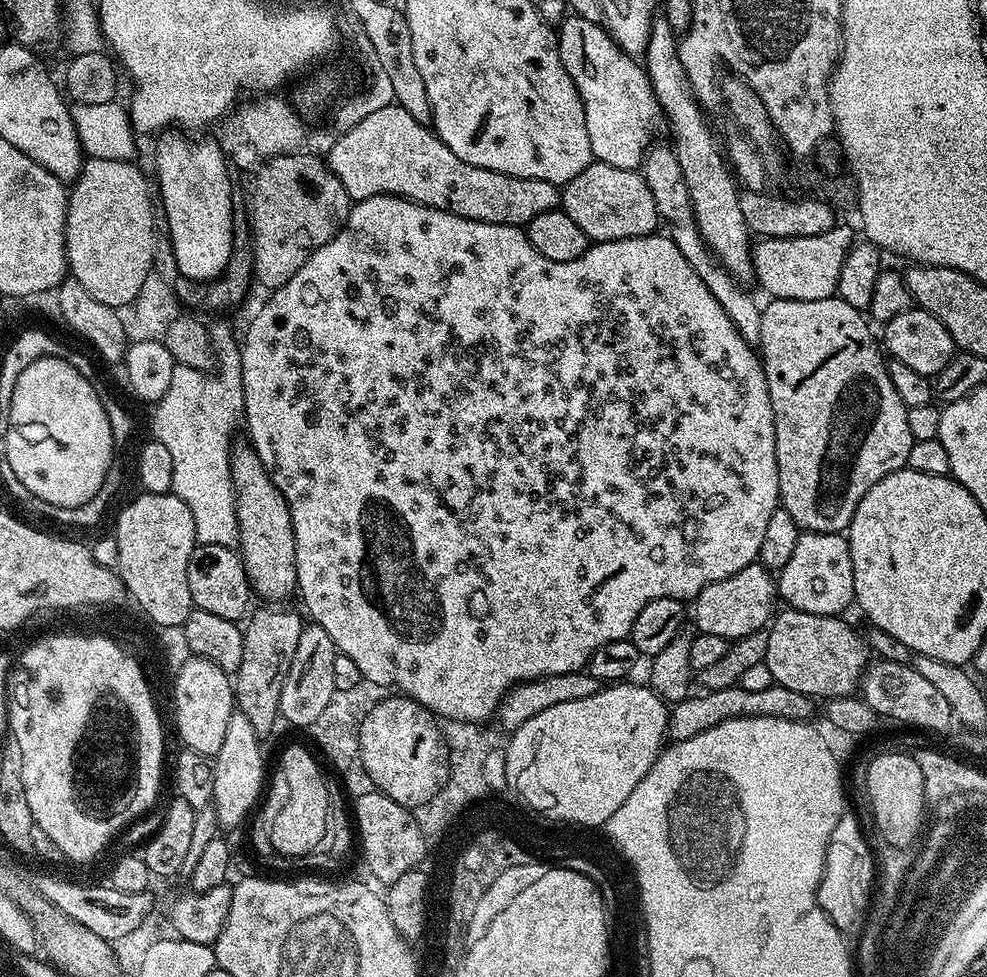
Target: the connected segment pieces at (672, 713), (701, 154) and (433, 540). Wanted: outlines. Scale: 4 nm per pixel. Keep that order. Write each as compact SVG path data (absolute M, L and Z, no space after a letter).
M773 683L766 690L751 691L737 686L718 690L717 692L704 692L692 694L687 699L673 703L668 710L667 739L675 742L694 738L694 734L702 734L702 730L710 730L727 720L739 716L769 716L770 718L786 718L787 720L811 721L813 697L803 696L794 690L786 690L782 685Z
M663 18L652 21L651 38L647 40L647 49L642 57L652 93L660 107L666 128L672 131L671 143L678 162L682 166L682 174L686 178L686 186L690 190L690 202L694 210L694 218L698 230L702 234L704 244L712 253L716 263L737 282L748 282L753 279L752 249L753 241L743 221L739 198L741 191L738 181L725 157L722 148L716 145L712 132L708 129L705 109L692 92L690 82L678 58L678 40L676 33Z
M375 196L375 197L374 197L374 198L366 198L366 199L365 199L365 200L358 200L358 201L355 201L355 203L353 203L353 206L352 206L352 209L351 209L351 210L350 210L350 214L349 214L349 215L348 215L348 221L347 221L347 222L345 222L345 223L344 223L344 225L343 225L343 226L342 226L342 230L341 230L341 231L340 231L340 233L339 233L339 234L337 234L337 236L335 236L335 237L334 237L334 238L330 238L330 242L326 242L326 246L322 246L322 247L321 247L321 248L319 248L319 249L318 249L318 250L314 250L314 254L310 254L310 258L306 258L306 262L305 262L305 263L304 263L304 265L303 265L303 266L302 266L302 270L298 270L298 274L294 274L294 278L290 278L290 282L286 282L286 283L285 283L285 284L283 284L283 286L281 286L281 288L278 288L278 289L275 289L275 291L273 291L273 292L272 292L272 293L271 293L271 295L269 295L269 296L272 296L272 297L270 297L270 298L269 298L269 300L268 300L268 301L266 301L266 302L265 302L265 304L264 304L264 305L262 305L262 306L261 306L261 308L260 308L260 309L258 309L258 310L257 310L257 312L256 312L256 317L254 317L254 318L253 318L253 320L252 320L252 321L250 321L250 322L249 322L249 324L248 324L248 333L246 333L246 334L245 334L245 336L244 336L244 340L243 340L243 336L242 336L242 347L241 347L241 349L240 349L240 386L241 386L241 388L243 388L243 389L244 389L244 410L243 410L243 413L242 413L242 420L243 420L243 423L244 423L244 424L245 424L245 425L246 425L246 424L247 424L247 423L248 423L248 436L249 436L249 438L250 438L250 439L252 439L252 440L249 440L249 441L250 441L250 447L252 447L252 448L253 448L253 450L255 450L255 452L256 452L256 453L257 453L257 454L258 454L258 458L259 458L259 459L260 459L260 461L261 461L261 462L262 462L262 466L266 466L266 470L267 470L267 471L268 471L268 473L269 473L269 474L270 474L270 478L271 478L271 479L272 479L272 481L273 481L273 482L274 482L274 486L278 486L278 490L279 490L279 491L280 491L280 493L281 493L281 494L282 494L282 498L286 498L286 502L287 502L287 503L288 503L288 505L289 505L289 506L290 506L290 518L291 518L291 519L292 519L292 525L293 525L293 526L294 526L294 546L295 546L295 547L296 547L296 586L297 586L297 589L298 589L298 596L301 596L301 598L302 598L302 599L304 599L304 608L305 608L305 609L304 609L304 608L303 608L303 611L304 611L304 612L305 612L305 613L307 613L307 612L306 612L306 611L308 611L308 612L309 612L309 614L310 614L310 615L312 615L312 616L309 616L309 617L310 617L310 620L311 620L311 623L313 623L313 624L317 624L317 625L318 625L318 626L322 626L322 630L326 630L326 634L330 634L330 638L331 638L331 639L332 639L332 641L333 641L333 642L334 642L334 646L335 646L335 647L336 647L336 651L337 651L337 653L339 653L339 655L342 655L342 656L345 656L345 657L346 657L346 658L350 658L350 659L352 659L352 660L353 660L353 661L354 661L354 666L358 666L358 670L359 670L359 671L360 671L360 674L361 674L361 677L363 677L363 679L365 679L365 680L369 680L369 681L370 681L370 682L378 682L378 683L379 683L379 684L381 684L381 685L382 685L382 686L386 686L386 687L387 687L387 688L389 688L389 689L391 689L391 688L393 688L393 689L396 689L396 690L399 690L399 691L400 691L400 692L401 692L401 693L403 693L403 695L406 695L406 696L408 696L408 697L410 697L410 699L412 699L412 700L417 700L417 701L418 701L418 702L419 702L419 703L420 703L420 704L421 704L421 706L423 706L423 707L424 707L424 708L427 708L427 709L428 709L428 711L429 711L429 712L431 712L431 713L433 713L433 714L435 714L435 715L436 715L436 716L437 716L437 717L440 717L440 718L446 718L446 719L458 719L458 720L461 720L461 721L462 721L462 722L464 722L464 723L468 723L468 724L475 724L475 725L477 725L477 726L480 726L480 725L483 725L483 723L482 723L482 722L483 722L483 720L488 720L488 719L489 719L489 720L490 720L490 721L491 721L491 720L492 720L492 719L493 719L493 717L495 717L495 714L496 714L496 709L497 709L497 708L499 708L499 706L500 706L500 702L501 702L501 700L503 700L503 698L504 698L504 696L505 696L505 694L507 694L507 693L508 693L508 691L510 691L510 690L511 690L511 689L512 689L512 687L514 687L514 686L515 686L515 684L524 684L524 683L525 683L525 682L527 682L527 681L528 681L528 680L537 680L537 679L538 679L538 678L542 678L542 677L543 677L543 676L549 676L549 675L550 675L550 674L566 674L566 673L567 673L567 672L579 672L579 671L581 671L581 669L583 669L583 668L584 668L584 667L585 667L585 665L587 665L587 662L588 662L588 659L589 659L589 658L590 658L590 654L594 654L594 650L598 650L598 646L606 646L606 642L618 642L618 641L619 641L619 640L627 640L627 639L629 639L629 637L631 637L631 635L632 635L632 627L633 627L633 626L634 626L634 618L638 618L638 614L642 614L642 606L646 606L646 602L654 602L654 601L655 601L655 600L657 600L657 599L658 599L658 598L674 598L674 599L675 599L675 600L683 600L683 601L685 601L685 602L688 602L688 601L691 601L691 600L692 600L692 599L693 599L693 598L695 598L695 596L697 596L697 594L698 594L698 593L699 593L699 592L700 592L700 591L702 591L702 589L704 589L704 588L705 588L705 587L706 587L706 586L710 586L710 585L711 585L711 584L713 584L713 583L714 583L714 582L722 582L722 578L730 578L730 574L738 574L738 570L742 570L742 569L743 569L743 568L745 568L745 567L746 567L746 566L750 566L750 565L751 565L751 564L755 564L755 563L757 563L757 560L758 560L758 557L759 557L759 554L760 554L760 547L761 547L761 546L762 546L762 538L763 538L763 536L765 536L765 534L766 534L766 525L767 525L767 524L768 524L768 523L770 523L770 514L774 514L774 510L775 510L775 509L776 509L776 507L778 507L778 505L779 505L779 502L780 502L780 491L779 491L779 490L778 490L778 458L777 458L777 457L776 457L776 427L775 427L775 426L774 426L774 410L773 410L773 409L772 409L772 407L771 407L771 406L770 406L770 390L769 390L769 389L768 389L768 387L767 387L767 386L766 386L766 378L765 378L765 377L764 377L764 365L763 365L763 363L762 363L762 361L761 361L761 359L760 359L760 357L759 357L759 355L758 355L758 354L757 354L757 351L756 351L756 350L755 350L755 349L754 349L754 348L753 348L753 347L752 347L752 346L751 346L751 345L748 345L748 344L747 344L747 343L745 343L745 341L744 341L744 339L743 339L743 338L742 338L742 336L741 336L741 335L740 335L740 334L738 334L738 332L737 332L737 331L736 331L736 330L734 330L734 324L733 324L733 323L732 323L732 322L730 322L730 318L726 318L726 310L722 310L722 306L718 306L718 298L714 298L714 294L710 294L710 290L706 290L706 282L702 282L702 278L698 278L698 274L697 274L697 273L696 273L696 271L695 271L695 270L694 270L694 266L690 266L690 262L686 262L686 258L682 258L682 250L678 250L678 246L674 246L674 242L673 242L673 241L672 241L672 239L671 239L671 238L670 238L670 237L668 237L668 235L666 235L666 234L653 234L653 235L651 235L651 236L639 236L639 237L638 237L638 238L626 238L626 239L625 239L625 240L606 240L606 241L603 241L603 242L596 242L596 243L593 243L593 244L592 244L592 245L591 245L591 246L589 246L589 247L588 247L588 249L587 249L587 250L586 250L586 254L582 254L582 258L574 258L574 262L550 262L550 258L546 258L546 257L544 257L544 255L543 255L543 254L538 254L538 250L534 250L534 246L530 246L530 242L529 242L529 241L528 241L528 234L527 234L527 231L525 231L525 229L524 229L524 228L523 228L523 227L520 227L520 226L517 226L517 225L515 225L515 224L491 224L491 223L490 223L490 222L478 222L478 221L477 221L477 220L471 220L471 219L470 219L470 218L462 218L462 217L461 217L461 216L459 216L459 215L458 215L458 214L450 214L450 213L449 213L449 212L447 212L447 211L446 211L446 210L438 210L438 209L437 209L437 208L428 208L428 207L427 207L427 206L425 206L425 204L419 204L419 203L418 203L418 202L414 202L414 201L413 201L413 200L408 200L408 199L407 199L407 198L406 198L406 197L404 197L404 196Z

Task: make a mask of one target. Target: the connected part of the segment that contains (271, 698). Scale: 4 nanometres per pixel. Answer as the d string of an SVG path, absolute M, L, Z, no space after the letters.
M288 606L260 607L264 608L257 607L243 625L242 666L234 673L234 704L239 712L246 714L257 735L264 738L278 724L282 682L286 682L286 670L290 670L294 649L298 647L298 634L302 634L305 621L300 620L299 611L284 608Z

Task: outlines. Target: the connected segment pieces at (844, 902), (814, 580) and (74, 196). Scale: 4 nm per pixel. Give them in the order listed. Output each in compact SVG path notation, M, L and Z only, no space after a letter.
M846 812L830 836L824 859L824 872L816 891L816 900L831 918L832 924L846 936L859 935L867 916L876 878L876 858L862 828L852 812Z
M801 531L798 546L794 546L794 554L790 554L790 562L786 562L786 566L778 570L778 596L787 607L797 608L806 614L840 616L848 607L851 609L856 595L854 594L854 566L850 562L850 546L847 539L839 532Z
M88 158L68 193L68 213L64 223L66 254L71 279L82 282L82 290L98 302L117 310L133 303L146 276L152 272L154 258L154 188L144 177L139 163L131 160Z

